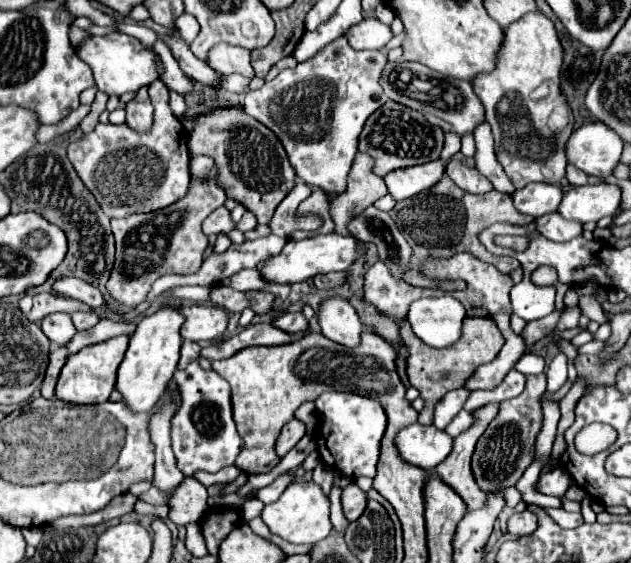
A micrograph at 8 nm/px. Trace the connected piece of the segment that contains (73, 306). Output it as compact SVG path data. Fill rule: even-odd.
M42 292L42 294L34 296L34 306L32 306L30 314L28 314L28 320L40 322L42 316L48 316L52 312L66 312L66 314L72 314L72 312L94 312L94 308L90 308L88 304L78 302L78 300L58 296L54 292Z

